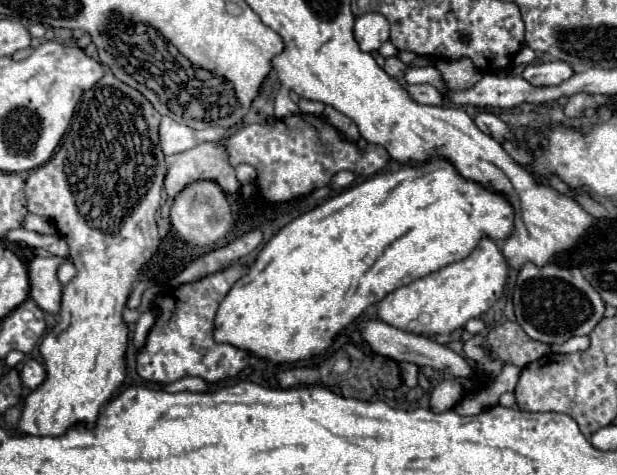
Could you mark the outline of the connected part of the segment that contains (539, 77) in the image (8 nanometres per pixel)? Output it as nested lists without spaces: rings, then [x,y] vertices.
[[[555,60],[555,62],[543,62],[543,64],[529,64],[523,72],[523,78],[529,80],[533,86],[557,86],[565,80],[569,80],[575,74],[571,64]]]

